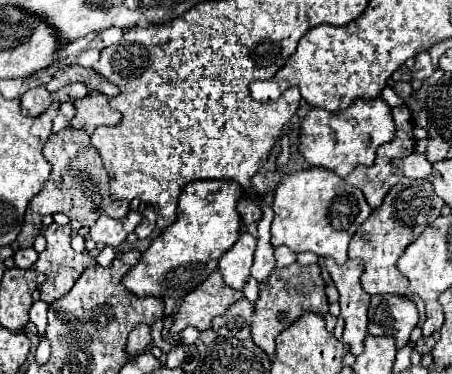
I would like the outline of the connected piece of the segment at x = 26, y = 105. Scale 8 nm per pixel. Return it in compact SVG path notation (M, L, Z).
M42 86L30 88L24 96L20 96L20 106L22 106L22 114L24 116L38 116L40 114L40 106L42 106Z

